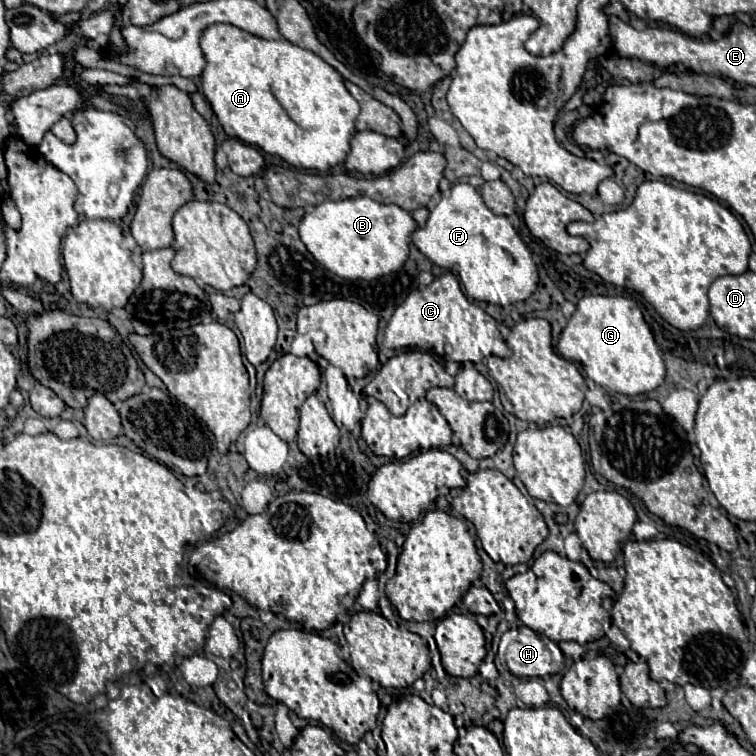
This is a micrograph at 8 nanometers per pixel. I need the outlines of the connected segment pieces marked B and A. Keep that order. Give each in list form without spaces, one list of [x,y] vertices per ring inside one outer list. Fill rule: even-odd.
[[[364,195],[342,201],[324,201],[306,213],[298,227],[302,243],[322,267],[344,279],[366,281],[384,277],[404,265],[414,229],[416,221],[408,211],[382,205]]]
[[[226,23],[206,27],[200,37],[200,47],[206,59],[202,91],[228,137],[254,145],[264,153],[278,155],[300,169],[326,171],[346,159],[350,139],[356,133],[354,121],[360,113],[360,105],[348,93],[344,79],[332,65],[286,39],[266,41]]]

